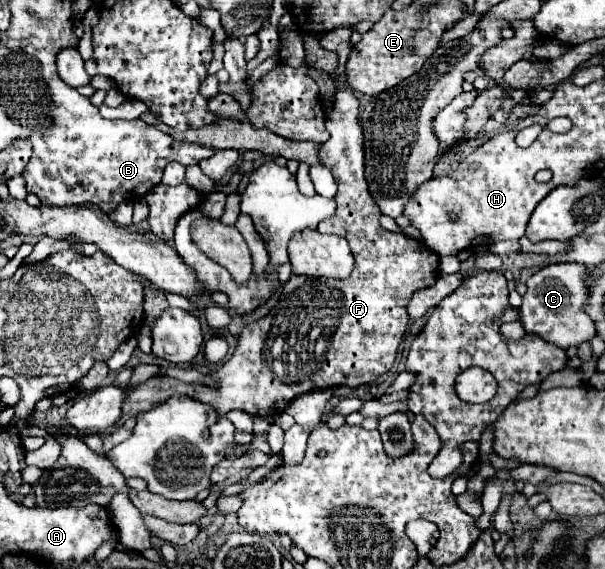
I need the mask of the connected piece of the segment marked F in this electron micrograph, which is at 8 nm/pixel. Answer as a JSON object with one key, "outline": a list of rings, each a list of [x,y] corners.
{"outline":[[[346,73],[336,75],[336,79],[338,79],[338,87],[334,97],[334,109],[326,119],[326,129],[330,131],[330,139],[320,147],[318,157],[332,171],[338,183],[338,193],[334,197],[338,207],[334,217],[318,225],[318,231],[334,233],[348,241],[350,251],[354,255],[354,269],[350,277],[326,279],[326,277],[292,275],[290,281],[282,285],[278,303],[270,309],[270,313],[264,319],[248,323],[242,329],[234,355],[230,357],[230,361],[224,363],[222,369],[214,373],[214,379],[220,383],[220,389],[208,389],[198,383],[182,383],[170,377],[152,377],[138,387],[130,387],[128,399],[122,407],[126,415],[138,415],[142,411],[152,409],[156,403],[176,393],[182,393],[212,405],[218,411],[218,415],[226,415],[232,409],[240,409],[254,417],[256,415],[274,417],[282,413],[290,405],[290,401],[294,401],[298,395],[304,395],[316,389],[332,389],[338,385],[348,385],[348,387],[368,385],[378,377],[382,377],[384,373],[388,373],[390,367],[394,365],[402,335],[410,321],[406,313],[406,305],[418,289],[426,289],[436,283],[440,257],[434,255],[434,251],[430,251],[422,241],[410,239],[400,233],[390,233],[380,227],[380,209],[376,207],[368,191],[368,183],[364,179],[364,135],[358,125],[360,101],[356,99],[354,89],[348,85]]]}

